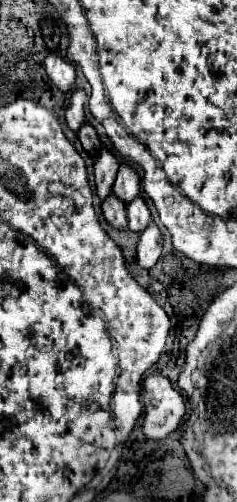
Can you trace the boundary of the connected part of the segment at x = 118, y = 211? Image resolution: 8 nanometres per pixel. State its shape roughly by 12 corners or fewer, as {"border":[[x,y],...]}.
{"border":[[116,194],[102,202],[114,228],[126,228],[126,204]]}

